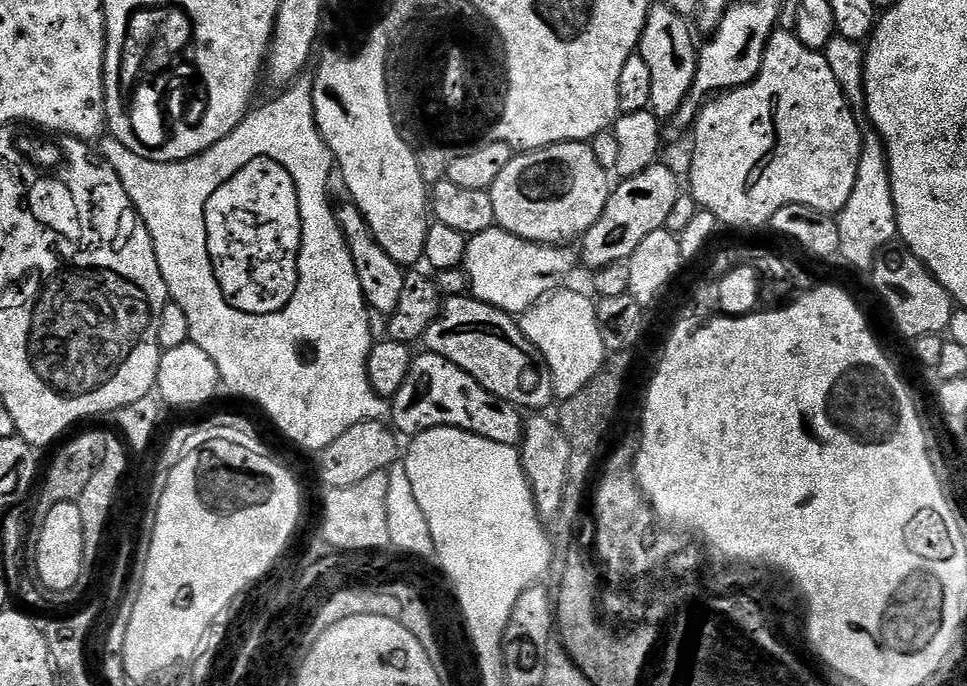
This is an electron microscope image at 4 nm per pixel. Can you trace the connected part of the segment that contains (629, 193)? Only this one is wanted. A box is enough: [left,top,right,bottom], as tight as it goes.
[579,162,682,270]

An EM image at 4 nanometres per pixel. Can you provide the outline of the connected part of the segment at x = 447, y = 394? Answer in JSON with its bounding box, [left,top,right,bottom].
[390,350,526,446]

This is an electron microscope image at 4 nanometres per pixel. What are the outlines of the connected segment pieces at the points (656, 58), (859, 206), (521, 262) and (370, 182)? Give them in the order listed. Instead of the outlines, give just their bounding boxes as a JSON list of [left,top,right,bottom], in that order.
[[639,2,698,118],[838,130,896,265],[462,226,578,314],[312,48,430,266]]

